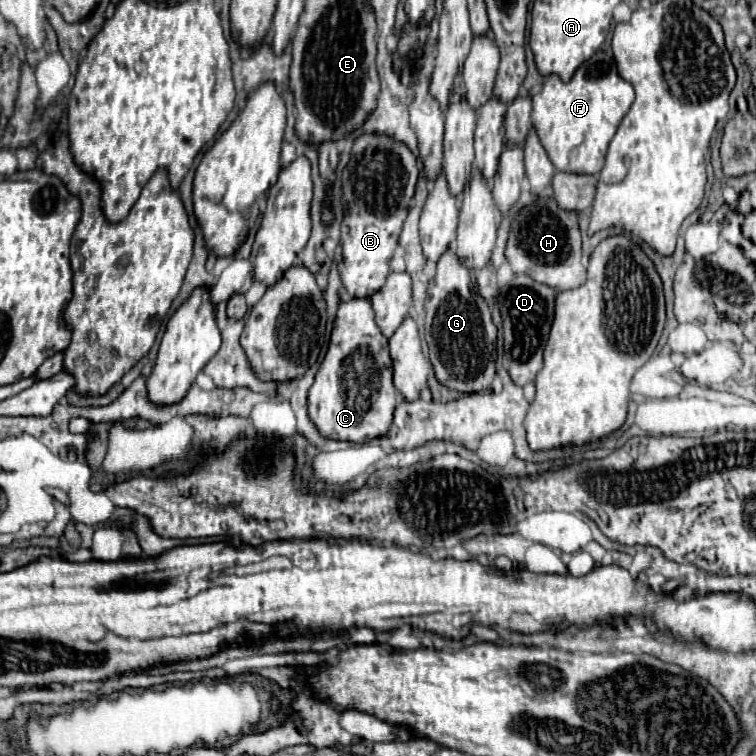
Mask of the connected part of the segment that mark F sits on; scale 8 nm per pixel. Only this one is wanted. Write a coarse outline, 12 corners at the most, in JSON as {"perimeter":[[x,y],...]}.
{"perimeter":[[598,50],[548,76],[532,126],[556,170],[598,176],[634,102]]}

